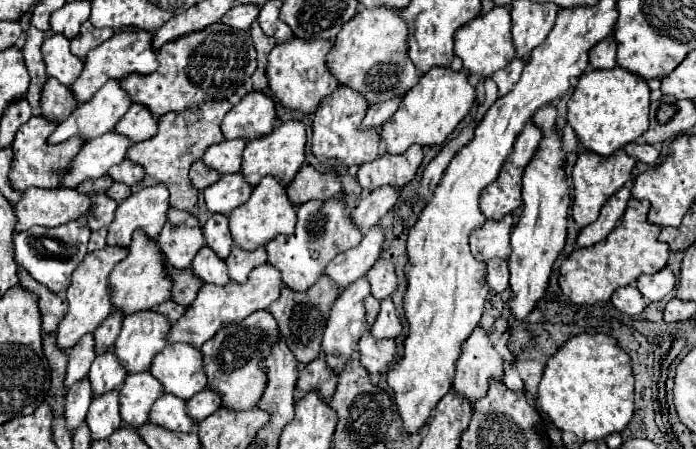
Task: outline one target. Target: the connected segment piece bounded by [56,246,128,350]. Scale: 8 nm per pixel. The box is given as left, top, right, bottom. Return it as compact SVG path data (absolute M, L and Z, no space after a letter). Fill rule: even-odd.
M104 246L102 250L88 252L86 258L82 260L82 264L78 266L78 270L74 270L72 284L66 290L68 312L62 318L62 322L58 326L58 332L56 332L56 336L58 336L58 348L62 348L62 350L72 348L84 334L94 332L102 324L102 320L112 312L108 276L114 270L114 266L126 258L126 254L128 254L128 248L122 248L122 246Z

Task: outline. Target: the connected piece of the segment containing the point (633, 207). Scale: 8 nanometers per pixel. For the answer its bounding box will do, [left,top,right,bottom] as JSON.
[560,198,670,304]

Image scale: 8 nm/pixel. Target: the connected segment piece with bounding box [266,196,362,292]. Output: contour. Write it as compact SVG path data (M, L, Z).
M334 196L330 200L310 200L298 206L298 224L296 232L286 236L280 234L274 238L274 242L266 244L268 252L268 262L272 266L278 266L282 272L282 282L298 292L308 290L318 282L318 278L324 274L326 266L330 260L348 250L354 248L362 240L362 232L354 222L350 222L350 212L348 212L348 200L344 196Z

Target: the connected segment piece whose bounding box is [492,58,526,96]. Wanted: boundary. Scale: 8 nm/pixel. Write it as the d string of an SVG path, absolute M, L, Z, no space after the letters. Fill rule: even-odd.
M514 58L506 68L498 70L492 80L498 84L498 90L500 90L500 96L504 96L506 92L512 90L512 86L518 82L520 74L522 74L522 68L524 68L526 60L524 58Z

